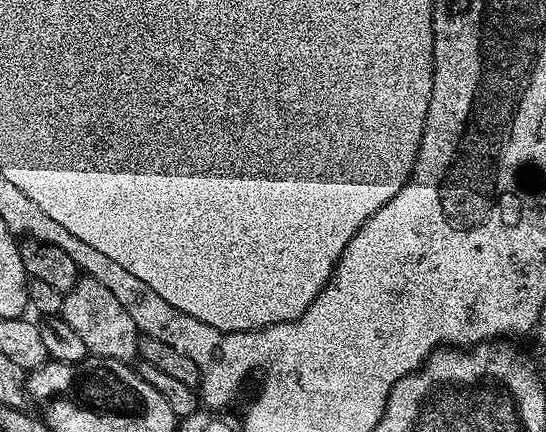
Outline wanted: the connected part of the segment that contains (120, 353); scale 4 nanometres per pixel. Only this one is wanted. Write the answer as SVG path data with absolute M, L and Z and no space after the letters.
M82 276L71 287L69 293L64 294L65 302L60 311L72 330L83 339L83 344L89 355L111 359L112 361L132 362L138 356L139 334L135 327L135 319L127 315L127 307L91 276Z

